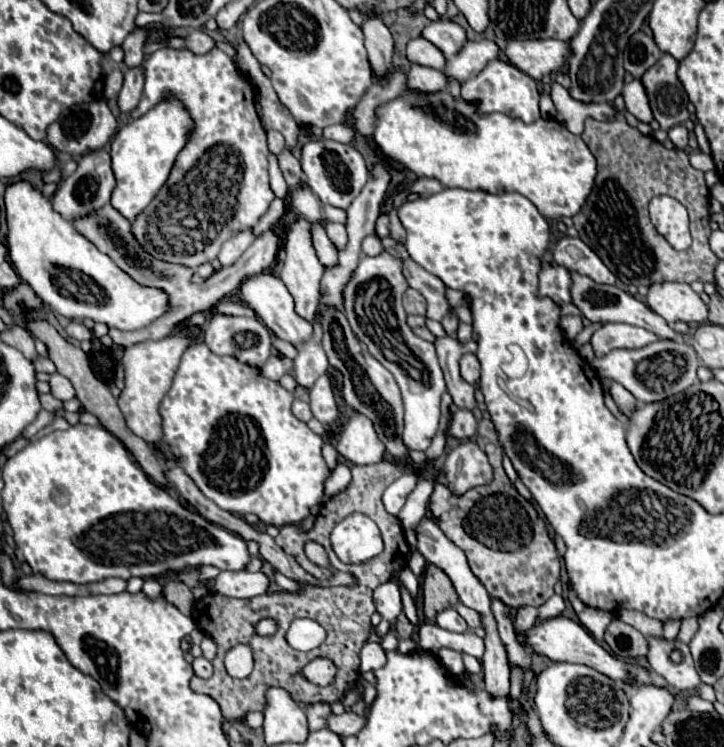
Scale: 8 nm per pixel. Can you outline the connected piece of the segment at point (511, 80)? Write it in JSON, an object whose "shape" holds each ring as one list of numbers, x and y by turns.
{"shape":[[501,59,491,61,479,75,467,79,461,87,461,97,465,101,479,101,479,111,483,115,499,111,513,119,521,119,523,123,533,123,539,119,539,91,535,81,527,73]]}

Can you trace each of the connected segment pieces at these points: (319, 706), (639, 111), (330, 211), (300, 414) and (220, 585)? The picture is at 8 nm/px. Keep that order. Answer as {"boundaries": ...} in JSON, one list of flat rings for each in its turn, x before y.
{"boundaries":[[[313,703,305,707,305,715,309,719,309,729,319,731,327,727,327,719,331,715,331,707,327,703]],[[633,79,631,83,627,83,627,85,623,87,623,97,625,97,627,109,629,109,639,121,651,123,653,115,651,115,651,109,649,109,649,99,647,99,647,93,645,93,645,87,643,87,641,79]],[[325,205,323,207,323,213,325,213,325,221,333,221,333,223,347,223,347,213,343,209,337,209,337,207,331,207,331,205]],[[295,399,295,401,293,401,293,415,295,415,299,421,305,421,305,423,313,417,309,405,307,405,305,401,301,401,301,399]],[[221,571,213,583,211,591,227,597,257,597,267,593,271,579,263,571]]]}

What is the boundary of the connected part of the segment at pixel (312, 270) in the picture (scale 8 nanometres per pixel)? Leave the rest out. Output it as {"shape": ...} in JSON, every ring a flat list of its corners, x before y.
{"shape":[[299,217,295,223,291,223,287,227,287,233,285,233,285,239,283,239,283,249,285,249,287,257,285,257,283,267,279,271,279,279,285,283,285,287,293,295,297,313,301,317,305,317,307,321,313,321,313,315,315,315,315,309,317,309,317,303,319,303,319,295,321,295,319,293,319,283,321,283,323,273,325,273,325,267,317,259,317,253,315,253,313,241,311,241,311,223,307,219]]}

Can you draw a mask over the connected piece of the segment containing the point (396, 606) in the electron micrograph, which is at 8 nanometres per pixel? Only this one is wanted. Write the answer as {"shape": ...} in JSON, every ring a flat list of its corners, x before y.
{"shape":[[387,581,379,585,373,593,373,603,377,607,377,613,381,615,381,623,374,628,379,637,383,637,391,623,397,619,399,613,403,613,403,603,401,603,401,587,395,581]]}

